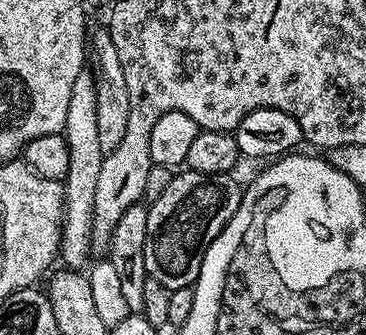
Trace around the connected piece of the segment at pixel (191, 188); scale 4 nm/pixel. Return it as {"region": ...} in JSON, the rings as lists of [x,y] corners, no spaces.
{"region":[[[193,169],[180,172],[173,176],[172,182],[157,201],[147,206],[146,271],[150,277],[158,279],[162,287],[170,290],[195,286],[198,275],[202,271],[202,259],[206,255],[206,247],[214,243],[216,236],[224,230],[226,223],[234,215],[234,211],[238,211],[242,192],[242,185],[235,181],[235,176],[227,173],[206,175]]]}

